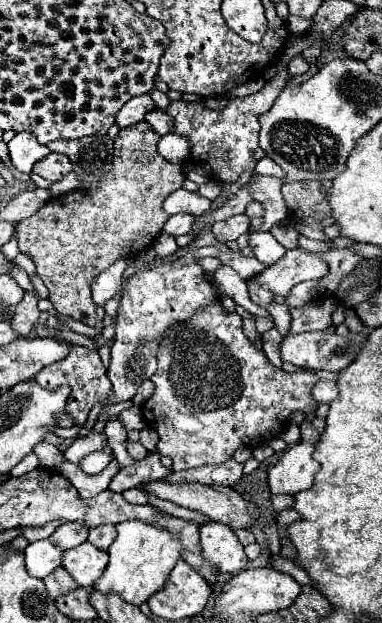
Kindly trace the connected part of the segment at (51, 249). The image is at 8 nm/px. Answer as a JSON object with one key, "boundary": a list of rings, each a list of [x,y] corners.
{"boundary":[[[146,121],[120,129],[114,139],[114,165],[94,191],[78,189],[52,197],[32,217],[16,223],[18,247],[34,261],[58,313],[102,329],[104,321],[96,317],[90,293],[92,279],[126,255],[138,257],[158,239],[168,219],[162,203],[186,179],[180,165],[168,163],[156,151],[158,139]]]}

